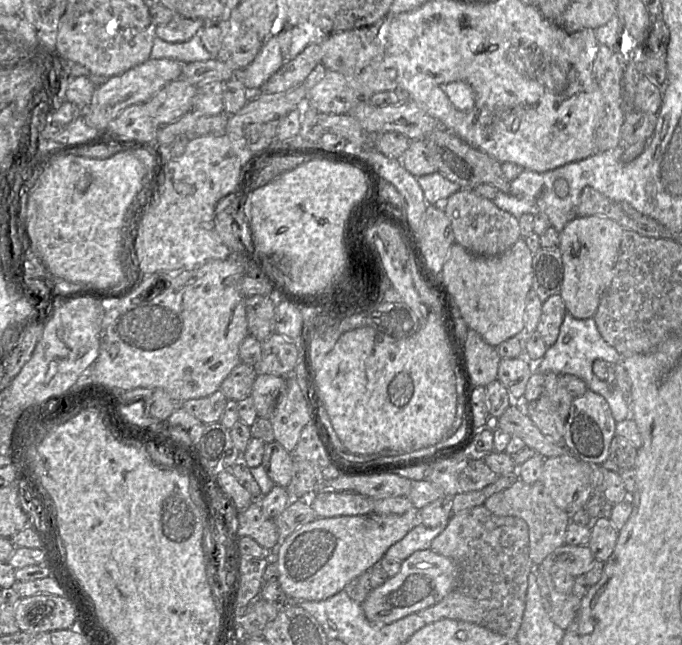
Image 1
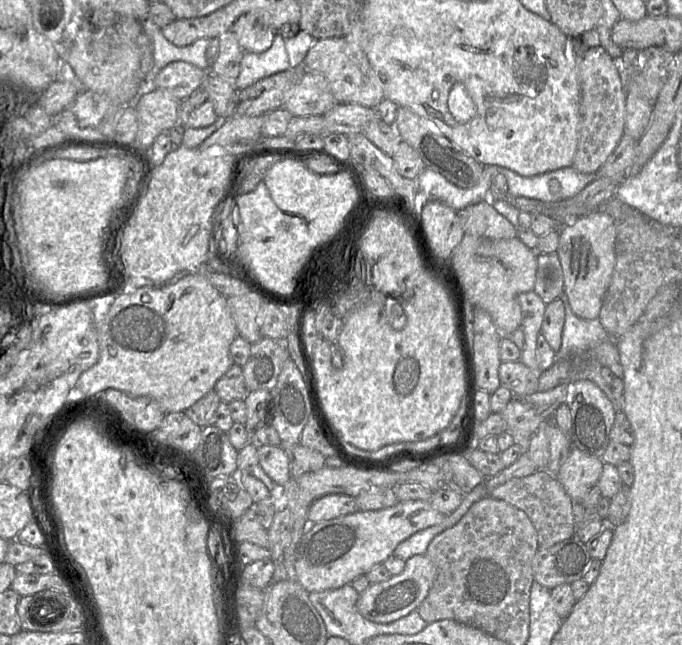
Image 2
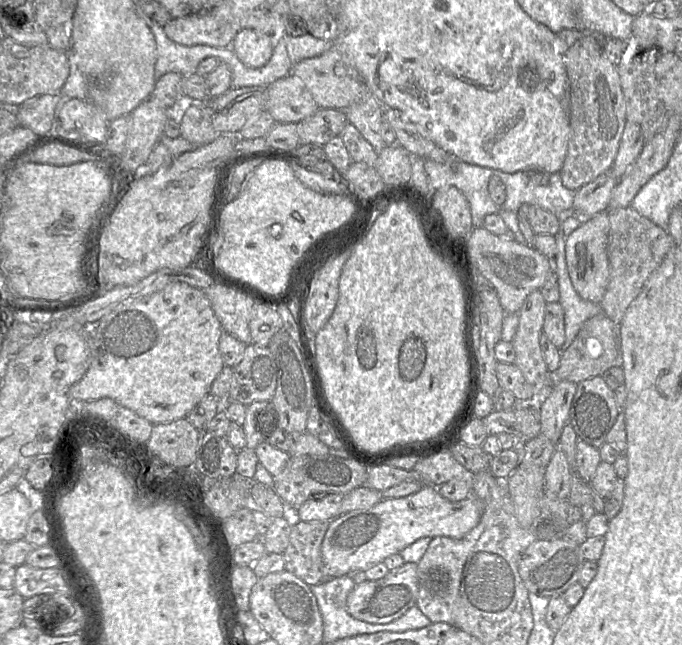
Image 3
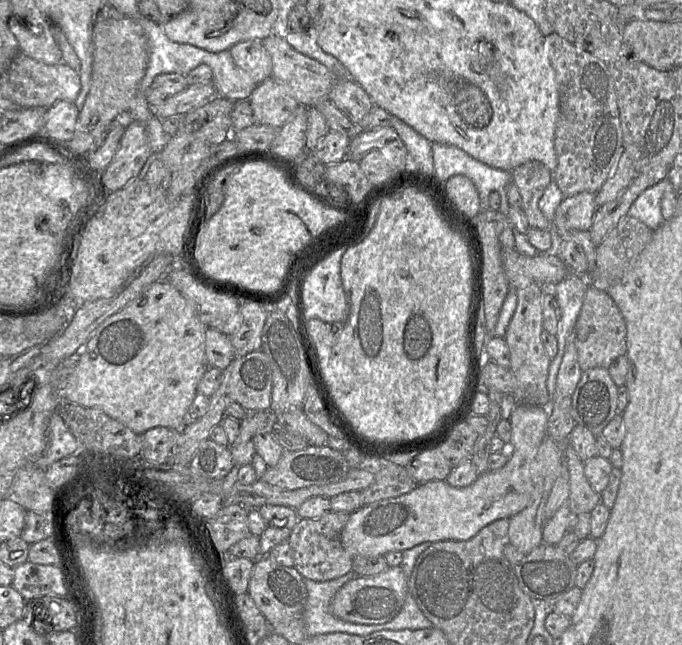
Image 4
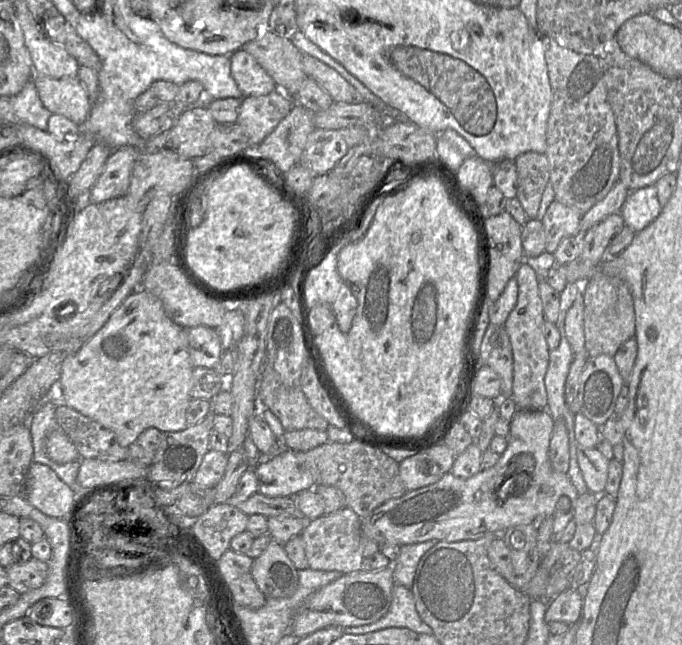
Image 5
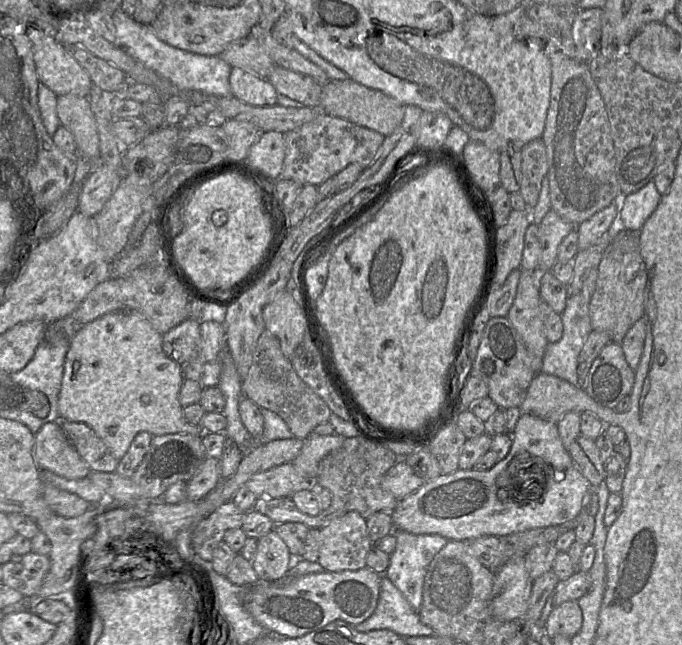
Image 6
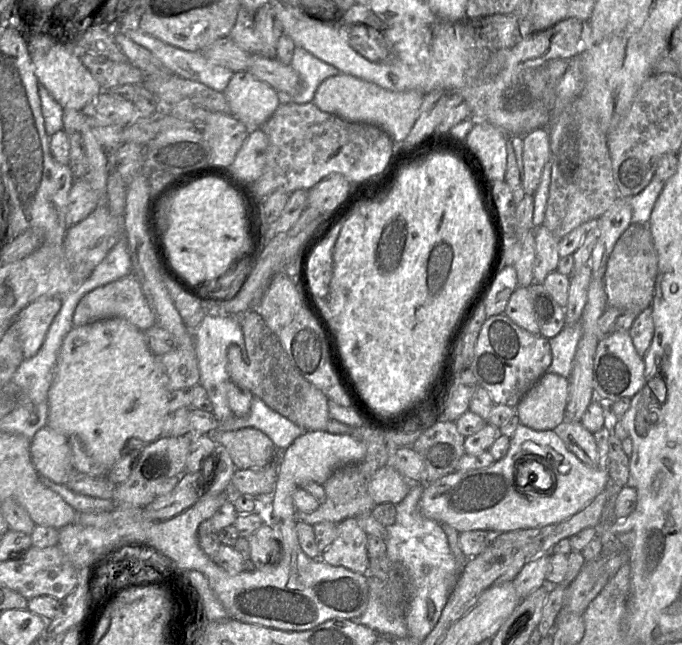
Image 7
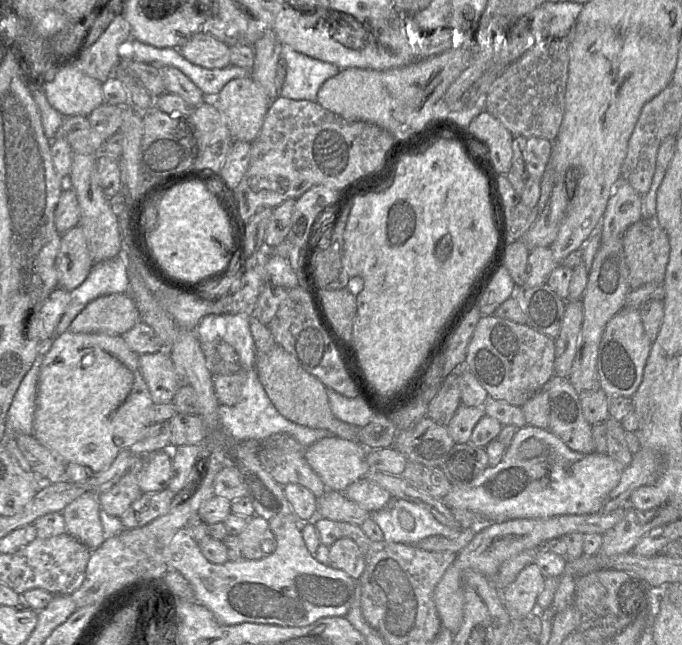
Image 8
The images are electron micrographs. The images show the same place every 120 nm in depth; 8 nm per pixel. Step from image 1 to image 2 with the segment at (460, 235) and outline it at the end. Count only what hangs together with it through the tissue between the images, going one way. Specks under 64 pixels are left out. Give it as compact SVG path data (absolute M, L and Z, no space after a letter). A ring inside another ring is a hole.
M490 199L457 211L457 216L465 234L491 239L512 239L518 235L517 229L494 209Z

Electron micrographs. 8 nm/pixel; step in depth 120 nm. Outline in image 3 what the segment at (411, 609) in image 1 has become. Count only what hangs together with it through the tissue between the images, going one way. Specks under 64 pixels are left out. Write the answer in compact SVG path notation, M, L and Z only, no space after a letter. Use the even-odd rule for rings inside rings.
M404 563L396 570L388 572L382 579L366 580L355 585L346 601L348 613L361 621L371 624L387 624L401 617L407 610L416 605L418 597L417 564Z

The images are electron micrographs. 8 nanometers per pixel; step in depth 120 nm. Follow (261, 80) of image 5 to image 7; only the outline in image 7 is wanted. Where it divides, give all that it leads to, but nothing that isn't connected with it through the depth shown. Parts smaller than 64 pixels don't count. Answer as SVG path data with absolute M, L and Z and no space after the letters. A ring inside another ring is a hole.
M248 71L235 72L223 94L231 115L249 132L262 128L279 106L277 91Z

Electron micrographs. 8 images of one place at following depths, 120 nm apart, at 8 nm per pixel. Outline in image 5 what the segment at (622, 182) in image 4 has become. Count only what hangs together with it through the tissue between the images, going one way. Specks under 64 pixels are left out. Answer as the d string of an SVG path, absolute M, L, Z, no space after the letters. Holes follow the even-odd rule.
M618 180L602 200L582 215L580 220L581 234L601 222L607 216L620 212L629 192L627 187Z

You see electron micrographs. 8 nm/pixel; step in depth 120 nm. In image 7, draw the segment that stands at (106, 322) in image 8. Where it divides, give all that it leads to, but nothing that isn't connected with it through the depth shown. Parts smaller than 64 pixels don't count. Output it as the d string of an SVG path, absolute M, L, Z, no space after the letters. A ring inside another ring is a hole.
M133 273L98 287L86 294L80 300L74 311L73 327L85 326L112 317L126 319L141 331L146 331L157 323L155 313L143 294L139 281Z

